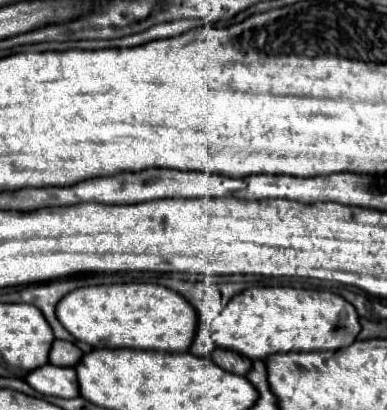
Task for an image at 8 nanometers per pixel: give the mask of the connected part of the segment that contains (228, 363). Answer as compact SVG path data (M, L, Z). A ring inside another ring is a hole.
M217 348L211 356L215 360L217 366L221 366L223 370L231 372L231 374L239 374L239 376L245 376L249 370L251 370L251 360L233 352L233 350L223 350L223 348Z

